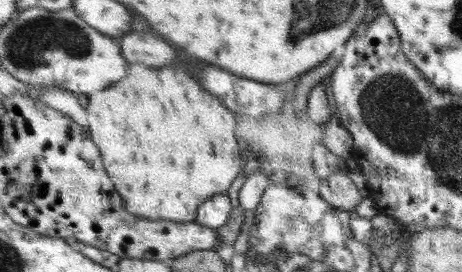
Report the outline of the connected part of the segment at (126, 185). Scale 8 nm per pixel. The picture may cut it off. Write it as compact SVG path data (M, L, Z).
M129 64L127 77L88 96L87 127L102 153L103 165L119 189L123 208L147 221L195 222L195 213L214 195L227 193L242 170L242 158L235 137L235 113L199 85L183 67L147 69Z

